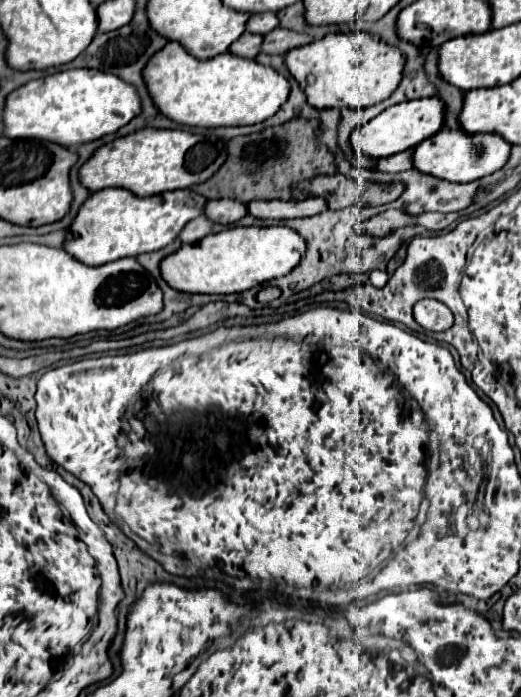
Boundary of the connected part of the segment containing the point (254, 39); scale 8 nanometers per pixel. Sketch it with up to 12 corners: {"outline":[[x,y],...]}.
{"outline":[[244,33],[232,53],[248,59],[260,55],[264,37]]}

